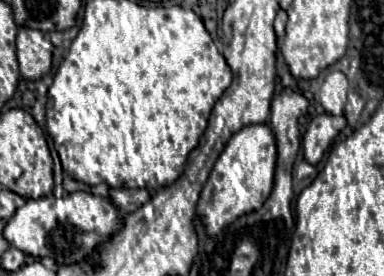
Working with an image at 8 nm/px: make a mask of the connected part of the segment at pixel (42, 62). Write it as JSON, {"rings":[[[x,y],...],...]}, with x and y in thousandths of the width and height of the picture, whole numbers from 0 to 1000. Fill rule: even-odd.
{"rings":[[[49,101],[44,123],[44,217],[55,268],[70,290],[96,290],[133,246],[138,159],[107,109]]]}

